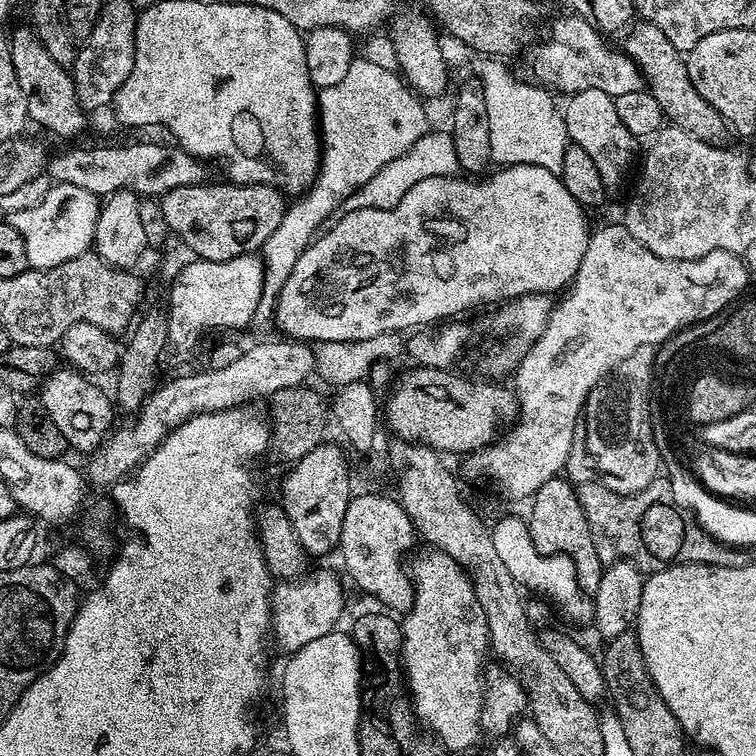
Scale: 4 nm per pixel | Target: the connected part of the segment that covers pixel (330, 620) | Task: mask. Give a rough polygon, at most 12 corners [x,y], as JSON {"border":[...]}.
{"border":[[332,572],[272,590],[284,654],[337,631],[344,588]]}

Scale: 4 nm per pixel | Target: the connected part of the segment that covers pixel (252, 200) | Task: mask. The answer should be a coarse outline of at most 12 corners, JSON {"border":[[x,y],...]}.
{"border":[[268,184],[178,186],[169,233],[201,260],[259,253],[282,222]]}

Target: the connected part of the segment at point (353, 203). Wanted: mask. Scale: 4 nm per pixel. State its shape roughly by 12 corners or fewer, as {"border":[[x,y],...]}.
{"border":[[429,130],[342,208],[393,208],[410,186],[460,171],[451,135]]}

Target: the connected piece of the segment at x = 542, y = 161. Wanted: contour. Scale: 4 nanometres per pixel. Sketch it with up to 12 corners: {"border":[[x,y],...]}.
{"border":[[482,81],[491,163],[559,173],[565,113],[539,83]]}

